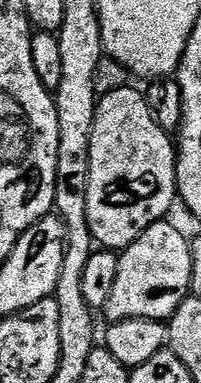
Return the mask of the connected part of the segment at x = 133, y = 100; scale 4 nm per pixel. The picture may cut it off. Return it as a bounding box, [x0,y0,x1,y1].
[87,86,179,250]

